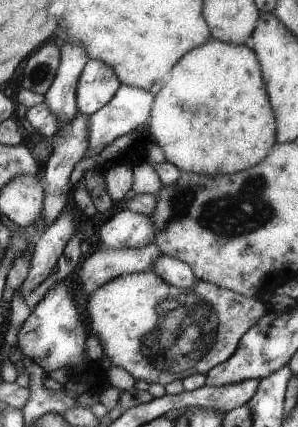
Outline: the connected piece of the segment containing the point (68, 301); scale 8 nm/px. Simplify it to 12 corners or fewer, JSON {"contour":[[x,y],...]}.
{"contour":[[76,276],[52,285],[20,326],[20,352],[66,369],[90,396],[106,369],[86,355]]}

